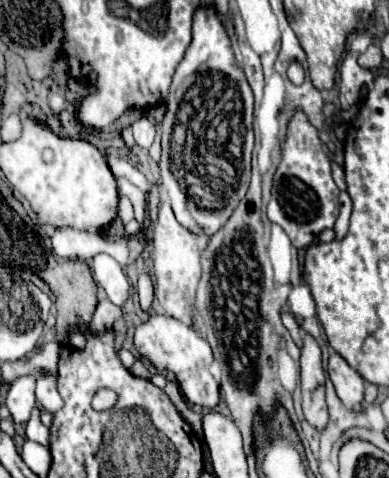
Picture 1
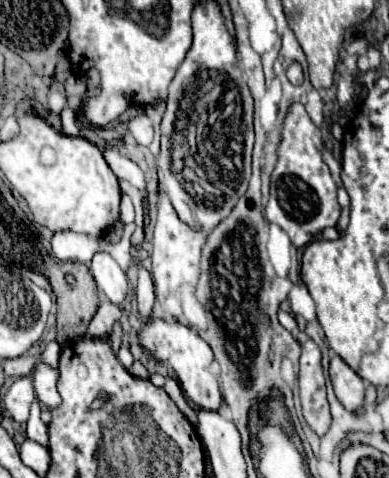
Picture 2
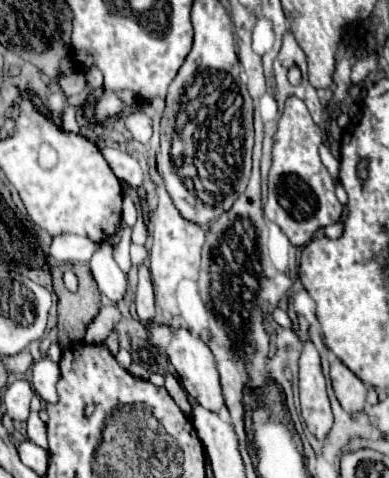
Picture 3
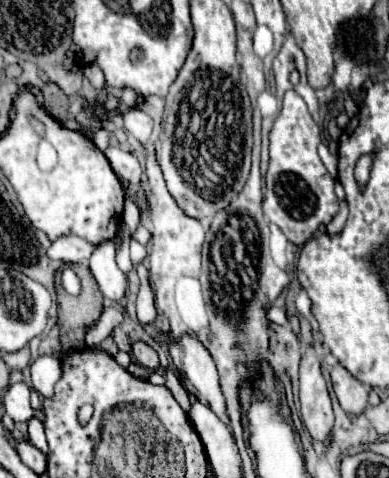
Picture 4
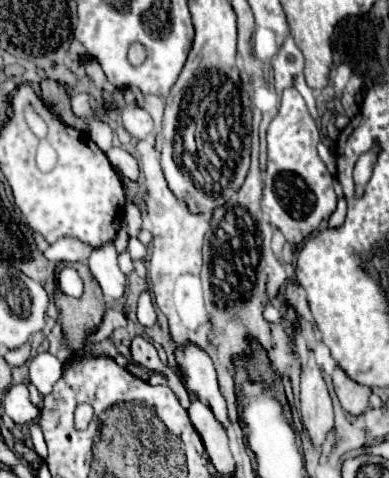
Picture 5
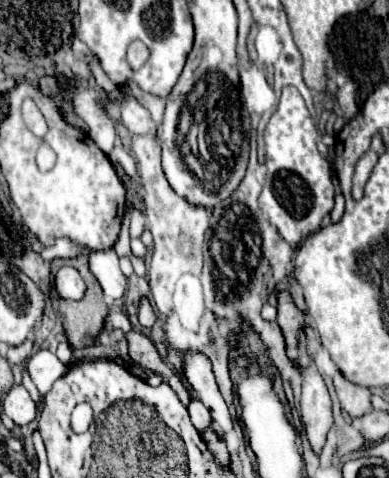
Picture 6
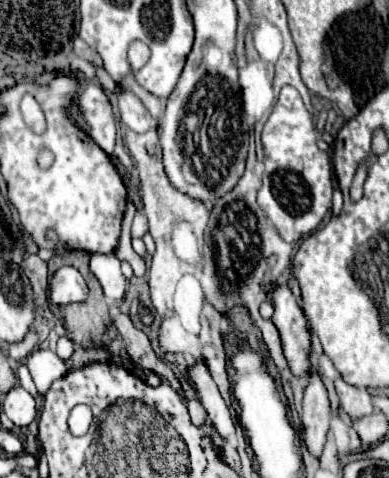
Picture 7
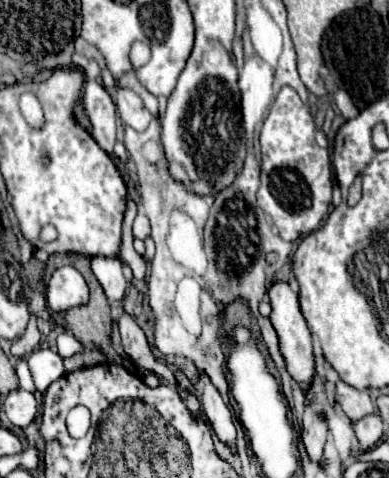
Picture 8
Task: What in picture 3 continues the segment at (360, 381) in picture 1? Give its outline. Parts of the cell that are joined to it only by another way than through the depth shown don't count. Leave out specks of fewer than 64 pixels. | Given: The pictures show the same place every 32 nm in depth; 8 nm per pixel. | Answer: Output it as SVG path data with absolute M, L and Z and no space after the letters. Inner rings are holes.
M334 360L330 368L330 378L332 378L334 394L342 404L342 408L350 414L362 412L366 406L368 386L362 380L358 380L340 360Z

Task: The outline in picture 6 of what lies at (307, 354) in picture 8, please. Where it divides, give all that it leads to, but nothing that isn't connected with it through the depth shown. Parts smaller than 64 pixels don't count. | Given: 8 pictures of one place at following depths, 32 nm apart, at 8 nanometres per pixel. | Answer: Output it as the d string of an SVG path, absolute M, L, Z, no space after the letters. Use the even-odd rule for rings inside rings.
M280 290L276 292L276 300L278 300L278 314L276 314L276 324L282 330L284 342L286 342L286 354L292 360L292 364L302 370L302 342L306 340L304 334L304 314L300 312L300 308L294 304L292 296L288 290Z

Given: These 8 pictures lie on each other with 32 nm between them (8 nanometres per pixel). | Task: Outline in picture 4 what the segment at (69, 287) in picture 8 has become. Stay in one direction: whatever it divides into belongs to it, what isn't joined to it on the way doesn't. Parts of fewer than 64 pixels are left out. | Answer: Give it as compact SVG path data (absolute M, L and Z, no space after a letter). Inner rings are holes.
M64 270L64 272L62 272L62 286L64 286L64 290L66 290L68 294L78 296L78 294L80 294L80 280L78 280L76 272Z

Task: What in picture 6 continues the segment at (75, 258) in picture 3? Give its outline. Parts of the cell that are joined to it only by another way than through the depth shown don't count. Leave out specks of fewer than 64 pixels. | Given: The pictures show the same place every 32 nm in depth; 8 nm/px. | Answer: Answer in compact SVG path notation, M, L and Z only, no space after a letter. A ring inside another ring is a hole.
M58 238L54 246L44 248L40 254L42 254L44 260L52 261L52 258L74 258L74 256L78 256L78 254L88 254L88 252L90 252L90 250L86 250L86 248L82 248L82 246L74 244L74 242L70 242L70 240L66 240L66 238Z

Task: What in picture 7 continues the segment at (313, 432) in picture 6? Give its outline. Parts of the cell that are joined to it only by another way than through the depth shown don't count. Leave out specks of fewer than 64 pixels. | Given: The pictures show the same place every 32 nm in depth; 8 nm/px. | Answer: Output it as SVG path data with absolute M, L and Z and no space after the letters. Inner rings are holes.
M314 370L306 380L302 406L304 406L304 414L302 414L304 432L302 432L302 436L304 436L306 448L314 458L320 458L324 442L326 442L328 422L330 422L330 402L328 402L326 388Z

